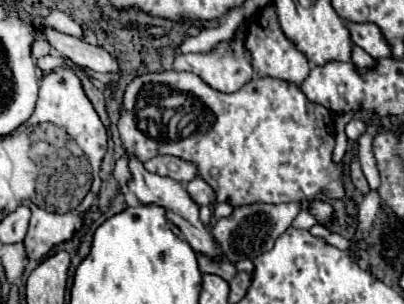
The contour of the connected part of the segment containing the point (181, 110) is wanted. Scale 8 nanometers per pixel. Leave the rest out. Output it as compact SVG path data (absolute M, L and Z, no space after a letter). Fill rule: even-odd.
M160 71L160 73L148 73L142 77L136 77L124 93L124 103L122 103L122 111L120 111L120 121L118 121L118 131L120 131L120 139L126 151L134 153L140 161L152 159L156 155L174 155L180 157L188 163L194 163L198 169L198 177L202 177L216 193L216 203L230 203L232 207L240 207L240 205L250 205L250 203L290 203L290 201L304 201L304 199L312 199L312 197L324 197L328 201L336 201L336 199L346 199L346 185L344 185L344 173L346 167L344 163L334 163L332 159L332 151L334 151L334 117L330 115L330 111L322 109L322 105L314 105L312 101L306 101L306 95L292 83L280 81L280 79L252 79L248 81L240 91L236 93L218 93L214 89L210 89L198 75L194 73L174 73L174 71ZM172 111L174 115L164 121L164 113Z

